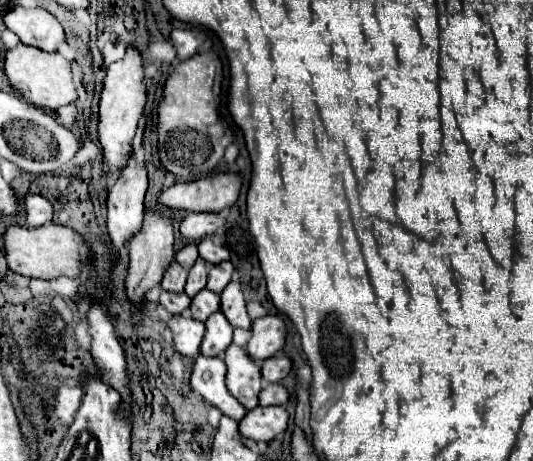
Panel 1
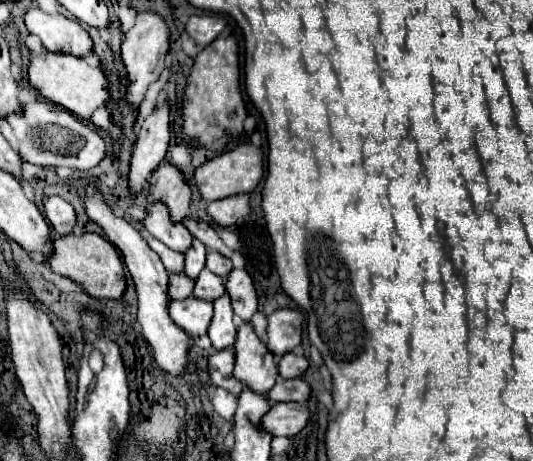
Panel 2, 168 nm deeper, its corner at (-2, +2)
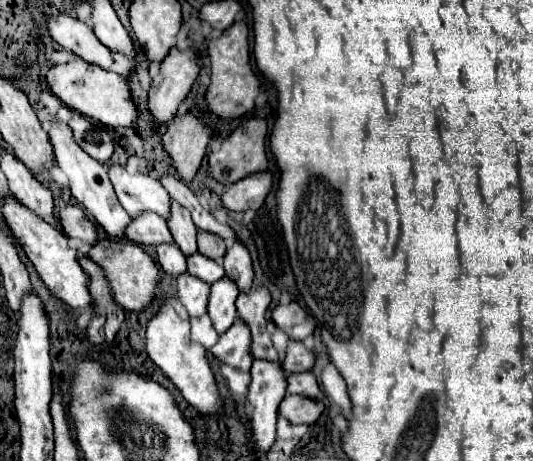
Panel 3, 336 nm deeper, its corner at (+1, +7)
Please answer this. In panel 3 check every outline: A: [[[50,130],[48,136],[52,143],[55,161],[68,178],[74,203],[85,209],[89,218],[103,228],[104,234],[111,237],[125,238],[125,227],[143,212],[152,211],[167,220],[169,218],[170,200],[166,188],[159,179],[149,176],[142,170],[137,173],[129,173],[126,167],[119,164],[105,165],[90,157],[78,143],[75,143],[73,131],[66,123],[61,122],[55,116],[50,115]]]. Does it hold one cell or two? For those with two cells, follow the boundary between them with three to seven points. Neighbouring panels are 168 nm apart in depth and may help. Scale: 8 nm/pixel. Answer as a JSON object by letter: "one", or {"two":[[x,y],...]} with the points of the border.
{"A":{"two":[[106,165],[106,174],[113,187],[113,191],[121,206],[131,217]]}}

